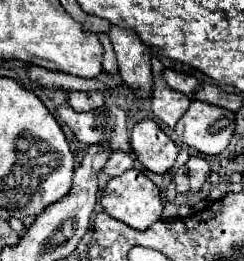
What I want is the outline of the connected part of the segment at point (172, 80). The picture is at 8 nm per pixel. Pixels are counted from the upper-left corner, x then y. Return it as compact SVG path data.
M171 69L163 71L163 81L167 81L167 85L171 89L177 89L181 93L187 93L187 97L193 97L193 89L197 89L197 79L185 73L177 73Z

